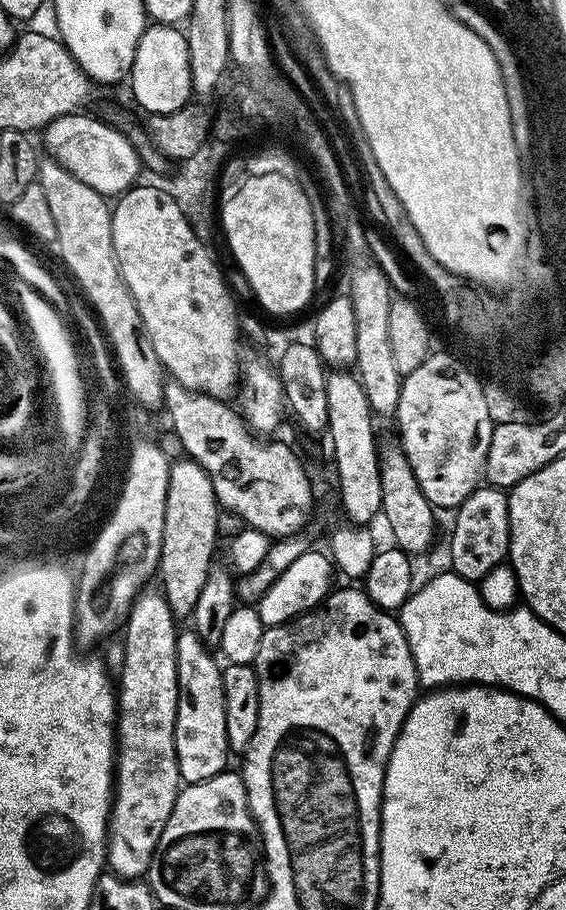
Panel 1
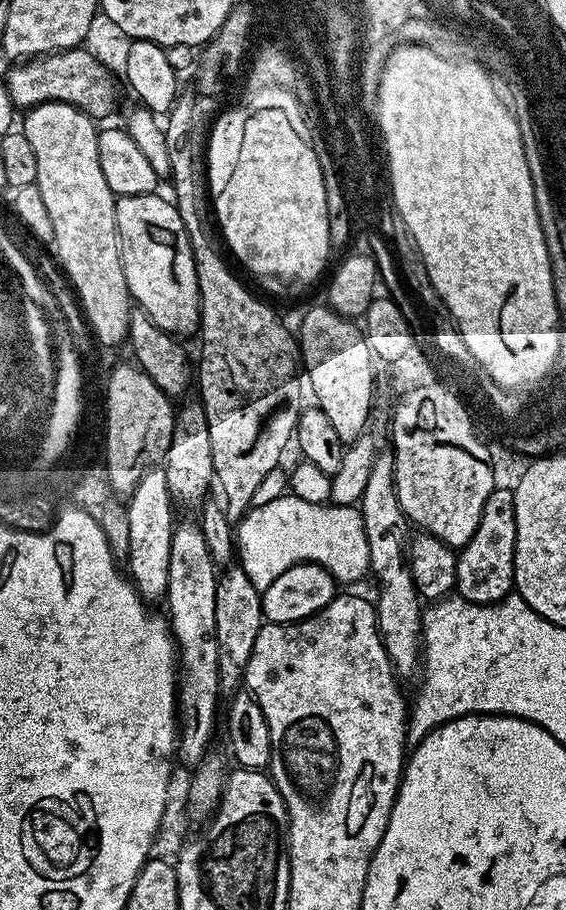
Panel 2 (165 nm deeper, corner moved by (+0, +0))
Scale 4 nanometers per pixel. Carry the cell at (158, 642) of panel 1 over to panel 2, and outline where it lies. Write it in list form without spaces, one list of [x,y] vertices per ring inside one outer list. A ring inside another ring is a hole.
[[[149,467],[126,500],[128,514],[126,559],[128,559],[129,568],[127,571],[130,573],[132,583],[136,585],[136,591],[149,601],[156,600],[159,596],[161,599],[166,593],[166,582],[170,570],[170,542],[174,527],[172,508],[174,509],[174,501],[168,489],[163,467]]]

